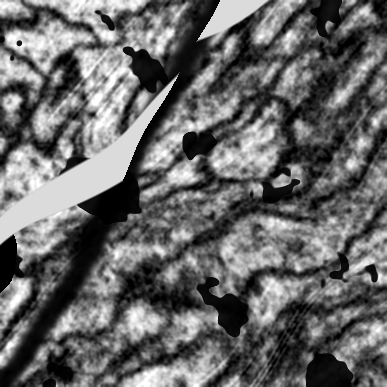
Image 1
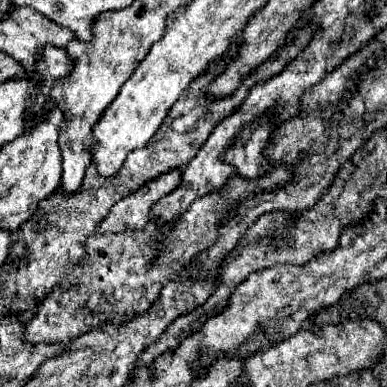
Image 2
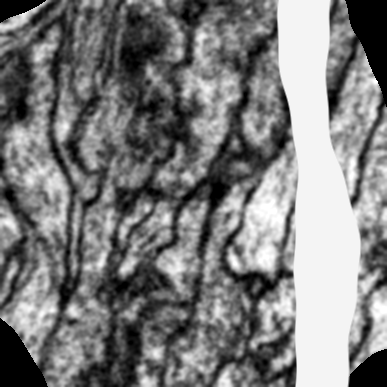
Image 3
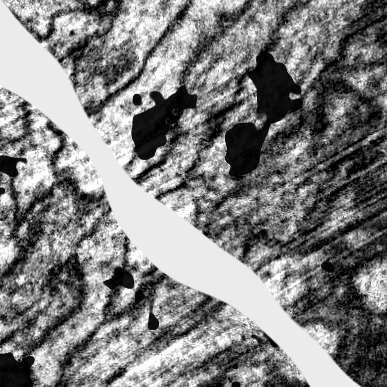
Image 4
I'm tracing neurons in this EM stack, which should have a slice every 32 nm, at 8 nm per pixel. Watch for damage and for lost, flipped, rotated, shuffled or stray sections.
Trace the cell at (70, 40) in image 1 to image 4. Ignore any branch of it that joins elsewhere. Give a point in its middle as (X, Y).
(33, 2)

